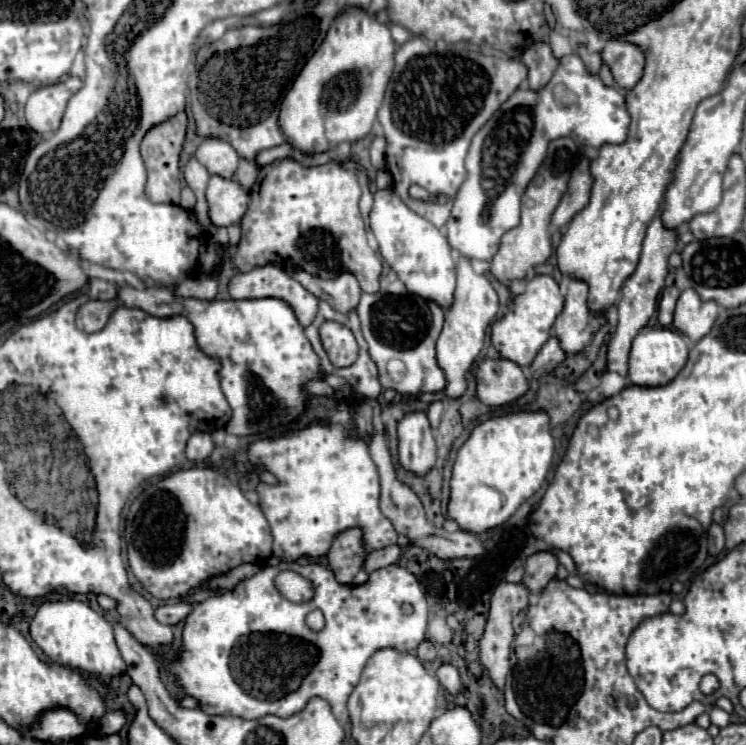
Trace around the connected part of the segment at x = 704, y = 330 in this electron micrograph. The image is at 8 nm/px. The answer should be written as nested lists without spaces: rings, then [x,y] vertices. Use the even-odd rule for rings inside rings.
[[[688,288],[678,298],[672,326],[694,344],[710,332],[716,316],[718,316],[718,304],[700,300],[696,292]]]

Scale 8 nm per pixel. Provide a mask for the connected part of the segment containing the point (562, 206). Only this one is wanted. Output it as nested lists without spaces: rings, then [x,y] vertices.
[[[582,158],[580,164],[572,172],[568,192],[562,196],[562,202],[558,204],[556,212],[552,214],[552,226],[556,228],[566,226],[588,204],[590,188],[592,188],[592,176],[588,170],[588,160]]]

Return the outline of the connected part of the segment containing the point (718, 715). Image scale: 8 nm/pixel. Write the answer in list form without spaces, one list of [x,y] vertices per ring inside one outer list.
[[[714,706],[714,708],[710,710],[710,720],[712,720],[712,724],[716,724],[718,728],[724,728],[724,726],[730,722],[730,716],[728,716],[722,708]]]

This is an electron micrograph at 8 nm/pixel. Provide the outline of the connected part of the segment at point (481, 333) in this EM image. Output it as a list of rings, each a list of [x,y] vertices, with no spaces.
[[[460,256],[458,264],[456,264],[454,302],[446,312],[444,328],[436,342],[438,364],[440,364],[440,368],[444,368],[444,372],[448,376],[448,386],[444,390],[448,396],[456,398],[456,396],[462,396],[462,392],[466,390],[464,378],[472,370],[476,356],[480,354],[480,350],[484,346],[488,326],[496,320],[496,314],[498,314],[498,296],[494,292],[492,284],[488,282],[488,278],[484,274],[476,274],[472,270],[470,260],[466,256]]]

